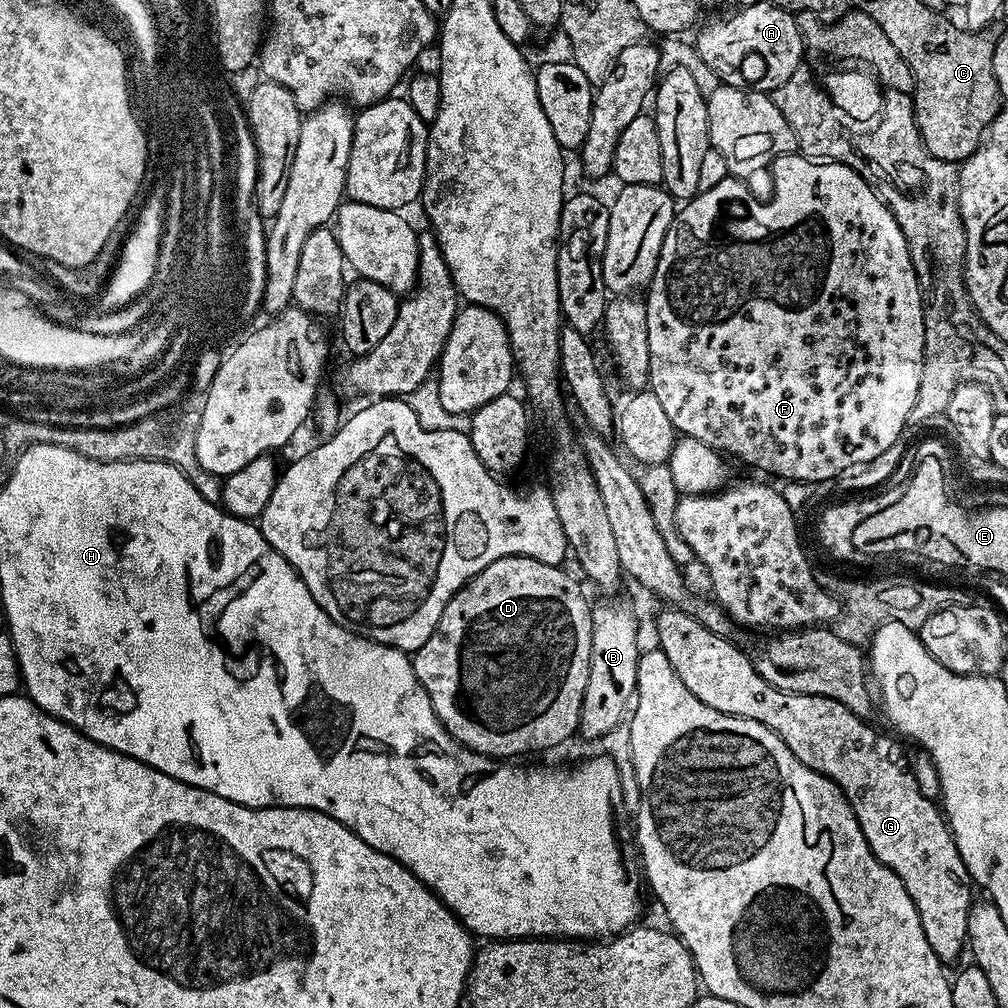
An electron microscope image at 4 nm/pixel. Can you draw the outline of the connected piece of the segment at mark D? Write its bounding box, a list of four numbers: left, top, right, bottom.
[411,556,592,758]

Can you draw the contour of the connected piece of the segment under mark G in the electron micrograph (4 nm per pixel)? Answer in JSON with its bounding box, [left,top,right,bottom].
[655,606,974,962]

